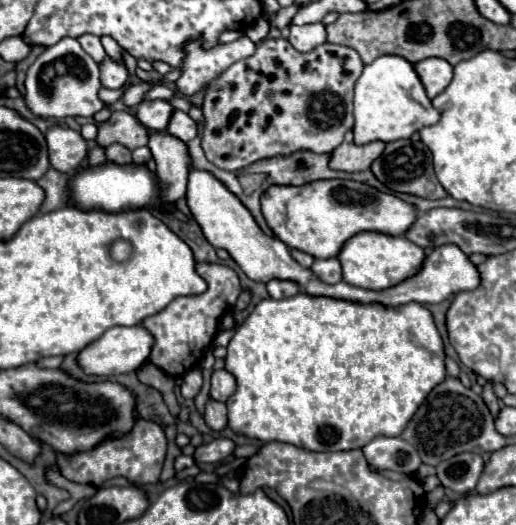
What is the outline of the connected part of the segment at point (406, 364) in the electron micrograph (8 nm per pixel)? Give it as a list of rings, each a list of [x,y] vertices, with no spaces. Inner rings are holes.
[[[299,292],[291,298],[283,300],[273,300],[265,298],[261,300],[253,312],[247,316],[247,320],[237,328],[233,334],[229,346],[227,346],[227,358],[225,358],[225,368],[237,378],[237,390],[235,394],[227,400],[227,420],[229,428],[237,434],[257,438],[263,442],[287,442],[295,444],[305,450],[313,452],[339,452],[339,450],[355,450],[363,448],[369,440],[375,436],[399,436],[411,416],[417,412],[421,402],[427,398],[431,388],[441,384],[447,376],[445,372],[445,348],[441,334],[435,326],[433,314],[419,302],[409,302],[401,306],[385,306],[385,304],[361,304],[353,300],[341,300],[341,298],[329,298],[329,296],[311,296],[307,292]]]

